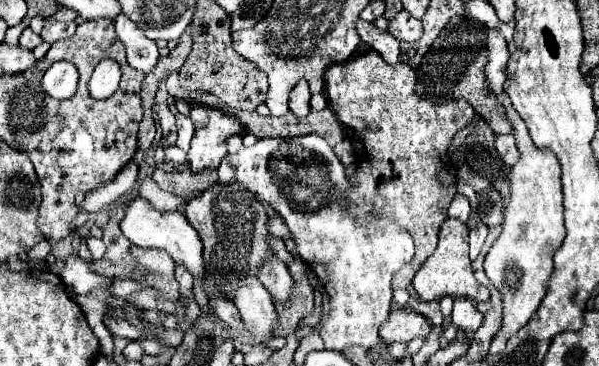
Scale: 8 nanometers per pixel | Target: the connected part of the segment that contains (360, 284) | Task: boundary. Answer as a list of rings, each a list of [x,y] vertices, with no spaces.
[[[373,50],[365,56],[333,64],[325,70],[329,108],[349,130],[357,152],[357,170],[353,174],[353,182],[347,182],[343,164],[335,156],[333,148],[325,142],[325,138],[317,134],[295,138],[261,138],[251,148],[241,148],[239,152],[227,154],[227,160],[235,170],[235,178],[259,200],[277,210],[277,214],[291,230],[291,236],[297,244],[297,254],[315,270],[323,288],[327,290],[331,310],[321,330],[321,338],[327,350],[345,350],[349,346],[371,350],[379,344],[379,328],[389,316],[391,306],[391,278],[393,288],[407,288],[411,284],[415,272],[437,248],[439,226],[447,218],[447,208],[457,194],[453,184],[439,182],[439,172],[447,168],[447,148],[453,136],[463,130],[467,122],[471,122],[475,110],[465,100],[425,100],[415,92],[415,84],[417,72],[409,64],[397,63],[391,66]]]

